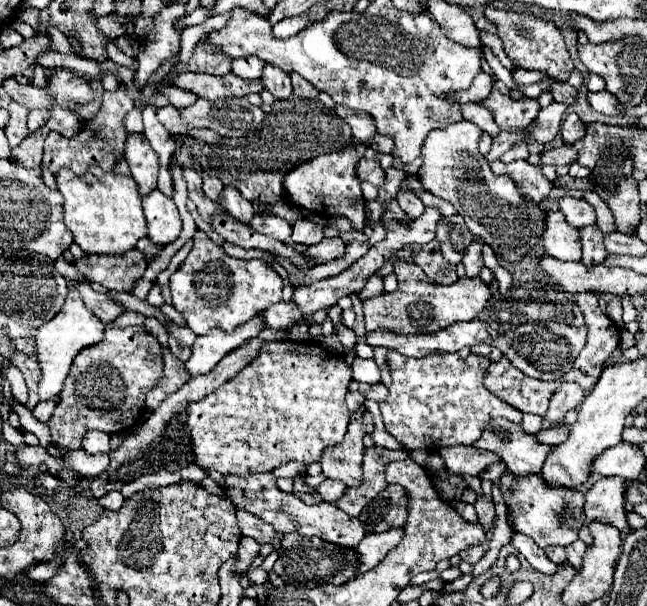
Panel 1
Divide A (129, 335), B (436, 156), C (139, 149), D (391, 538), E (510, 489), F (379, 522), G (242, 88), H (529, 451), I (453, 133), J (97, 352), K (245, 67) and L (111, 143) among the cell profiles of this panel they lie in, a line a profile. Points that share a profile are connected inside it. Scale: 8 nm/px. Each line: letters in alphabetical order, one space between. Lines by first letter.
A J
B I
C
D
E
F
G
H
K
L

